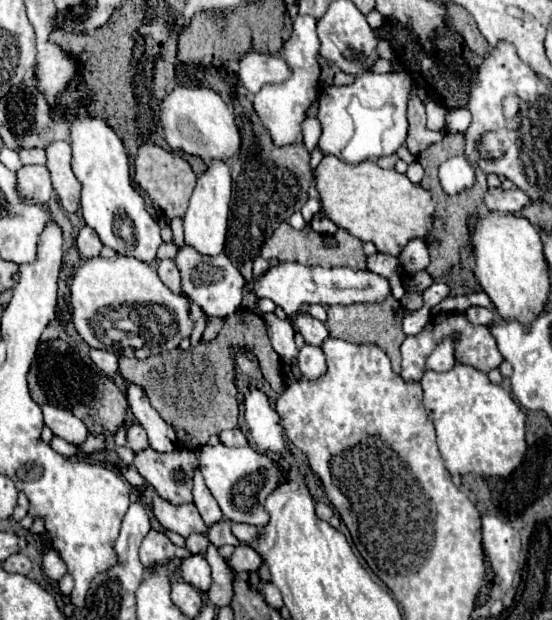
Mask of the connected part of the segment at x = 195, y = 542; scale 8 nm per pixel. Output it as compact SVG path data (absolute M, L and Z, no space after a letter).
M192 534L190 538L186 538L186 548L192 552L192 554L206 554L206 550L208 550L208 546L210 546L210 542L208 542L208 538L204 536L204 534Z

